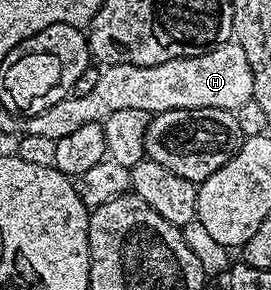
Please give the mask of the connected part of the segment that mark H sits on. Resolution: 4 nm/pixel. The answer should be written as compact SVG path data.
M229 43L219 45L216 49L211 49L209 53L203 53L197 57L183 57L182 59L170 59L170 63L158 63L154 67L138 67L137 65L110 65L101 72L98 83L87 95L70 95L66 99L62 99L58 103L54 103L54 107L46 107L46 111L31 114L27 118L28 121L22 127L24 133L30 135L46 135L46 139L62 139L66 135L71 135L73 131L78 131L78 127L86 127L86 123L94 123L95 121L103 123L107 118L116 111L131 110L146 111L149 115L165 113L166 111L174 111L175 109L231 109L233 111L240 109L248 101L253 100L252 92L254 91L254 75L250 71L250 59L246 59L246 51L242 51L239 43Z

